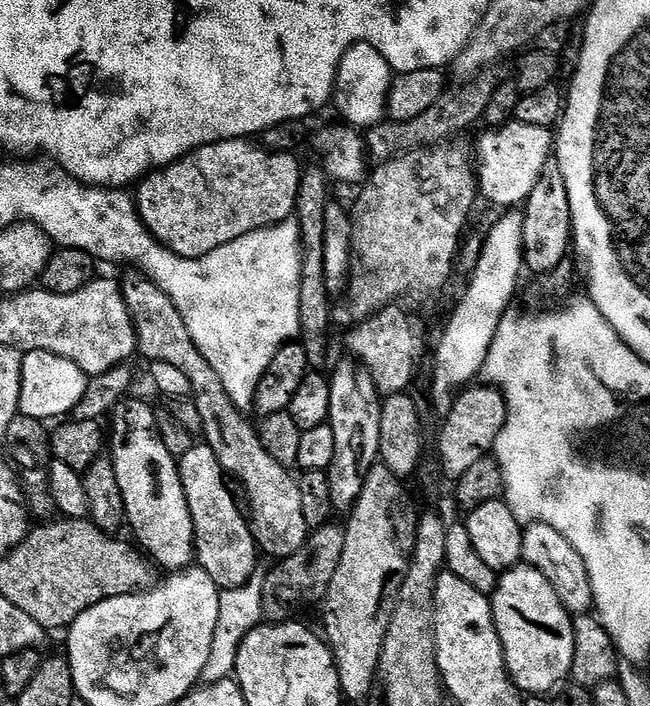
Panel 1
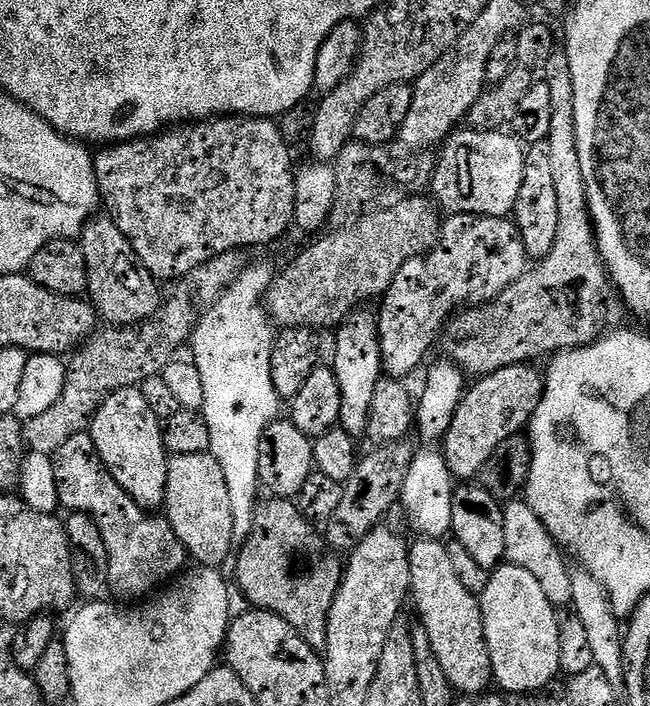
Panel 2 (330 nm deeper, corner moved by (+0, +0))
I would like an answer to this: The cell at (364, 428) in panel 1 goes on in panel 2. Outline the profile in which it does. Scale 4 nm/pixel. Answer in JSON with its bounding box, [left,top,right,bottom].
[334,315,384,438]

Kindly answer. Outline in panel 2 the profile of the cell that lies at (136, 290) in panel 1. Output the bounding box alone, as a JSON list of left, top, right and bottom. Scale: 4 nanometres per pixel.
[82,219,162,320]

